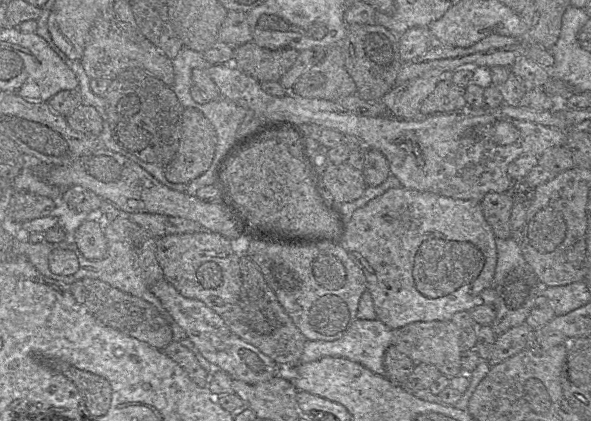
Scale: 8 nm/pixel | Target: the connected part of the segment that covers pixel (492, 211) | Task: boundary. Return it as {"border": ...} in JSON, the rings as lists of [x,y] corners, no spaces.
{"border":[[[488,192],[480,201],[483,216],[496,238],[511,237],[510,216],[513,202],[506,193]]]}

